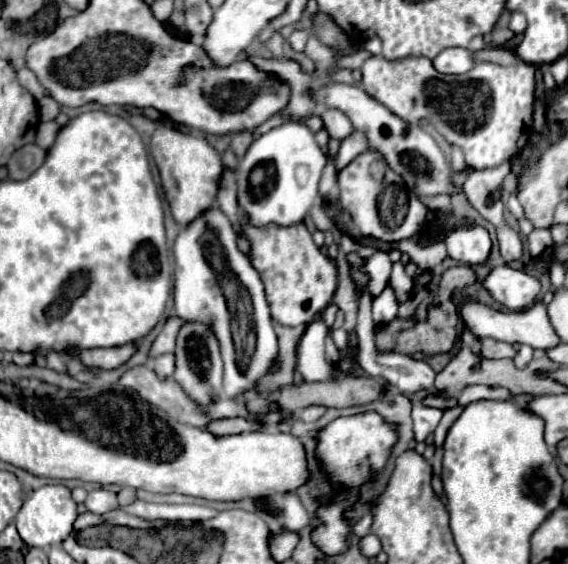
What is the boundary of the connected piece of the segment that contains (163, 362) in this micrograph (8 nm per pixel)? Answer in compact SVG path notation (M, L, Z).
M163 354L163 356L157 356L153 360L153 370L155 374L165 380L165 378L171 378L173 372L175 372L175 354Z

